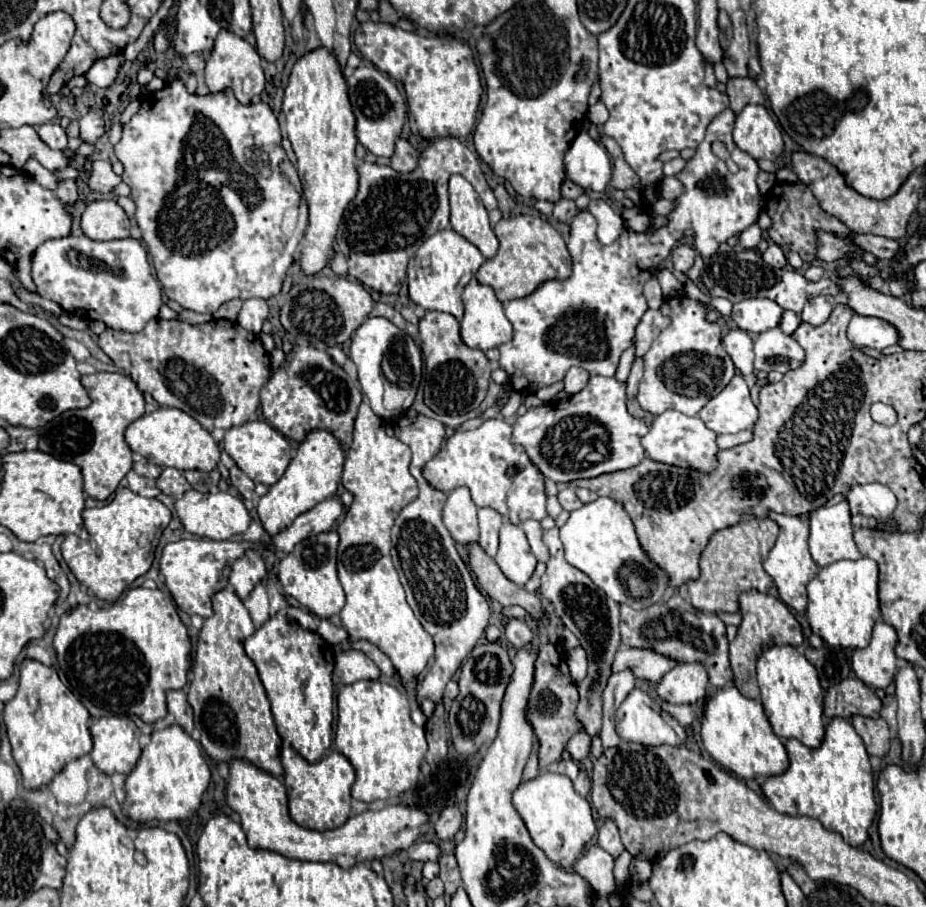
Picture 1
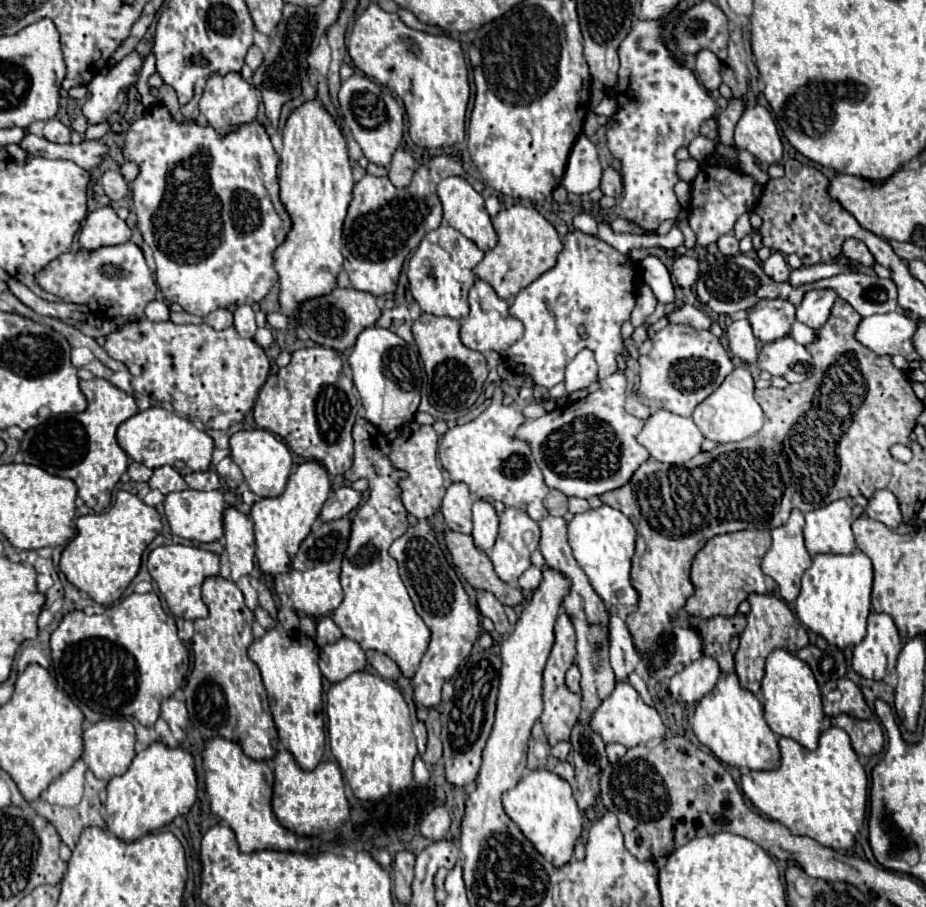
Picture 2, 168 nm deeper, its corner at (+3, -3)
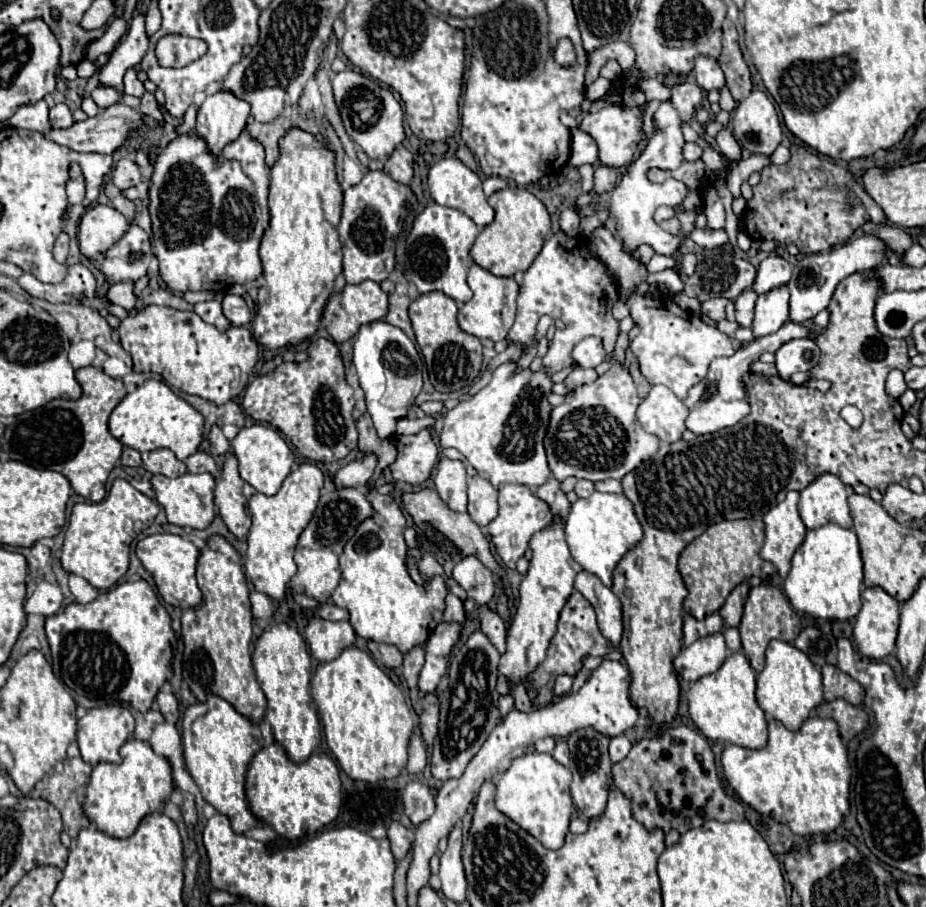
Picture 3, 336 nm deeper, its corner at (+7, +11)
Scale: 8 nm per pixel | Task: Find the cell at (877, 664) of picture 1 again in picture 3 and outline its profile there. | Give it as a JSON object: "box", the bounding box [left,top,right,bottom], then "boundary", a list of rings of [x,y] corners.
{"box":[854,588,900,660],"boundary":[[[866,588],[862,592],[862,610],[854,624],[854,642],[862,656],[882,660],[894,650],[898,610],[900,604],[882,588]]]}

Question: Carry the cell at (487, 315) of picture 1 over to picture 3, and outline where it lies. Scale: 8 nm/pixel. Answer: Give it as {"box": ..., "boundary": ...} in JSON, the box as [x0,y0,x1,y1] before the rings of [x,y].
{"box":[458,266,518,342],"boundary":[[[472,266],[468,272],[468,286],[474,292],[474,296],[460,304],[458,310],[458,324],[466,334],[472,334],[476,338],[488,338],[492,342],[504,340],[508,336],[508,330],[514,324],[516,314],[516,296],[518,296],[518,284],[514,278],[500,278],[484,270],[482,266]]]}

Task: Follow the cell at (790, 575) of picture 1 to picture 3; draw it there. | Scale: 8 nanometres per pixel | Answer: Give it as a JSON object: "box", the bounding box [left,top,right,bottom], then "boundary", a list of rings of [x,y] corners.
{"box":[760,492,806,578],"boundary":[[[788,492],[784,502],[772,508],[764,516],[766,540],[760,550],[760,558],[772,562],[778,568],[780,578],[790,572],[790,560],[806,536],[806,526],[798,516],[798,492]]]}

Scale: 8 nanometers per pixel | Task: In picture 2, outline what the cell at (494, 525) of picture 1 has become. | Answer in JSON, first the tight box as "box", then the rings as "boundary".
{"box":[472,500,498,552],"boundary":[[[476,500],[472,506],[472,522],[474,522],[474,530],[472,530],[474,544],[480,550],[488,552],[498,536],[498,514],[494,506],[486,500]]]}

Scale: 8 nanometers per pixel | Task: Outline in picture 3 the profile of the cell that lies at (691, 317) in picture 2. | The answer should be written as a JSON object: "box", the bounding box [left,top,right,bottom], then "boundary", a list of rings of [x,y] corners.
{"box":[700,298,726,322],"boundary":[[[714,298],[714,300],[706,300],[706,302],[700,302],[700,316],[706,316],[714,322],[722,320],[724,318],[724,306],[726,306],[726,298]]]}

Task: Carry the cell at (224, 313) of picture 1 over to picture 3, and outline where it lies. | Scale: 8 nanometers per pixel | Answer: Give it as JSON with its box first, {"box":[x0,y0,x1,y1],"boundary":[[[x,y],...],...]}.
{"box":[194,300,228,330],"boundary":[[[208,300],[208,302],[200,302],[194,304],[194,312],[208,324],[214,324],[218,330],[226,330],[228,328],[228,320],[222,312],[222,304],[218,300]]]}

